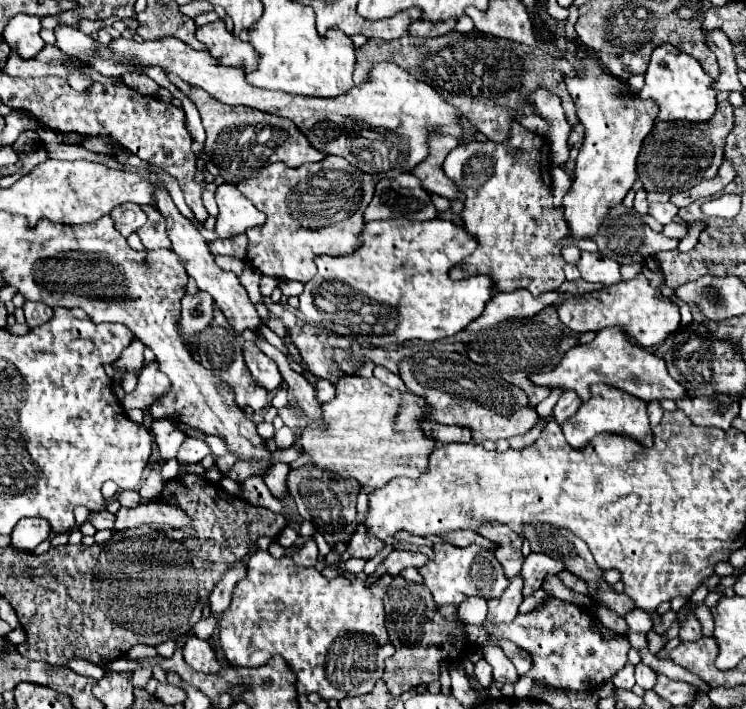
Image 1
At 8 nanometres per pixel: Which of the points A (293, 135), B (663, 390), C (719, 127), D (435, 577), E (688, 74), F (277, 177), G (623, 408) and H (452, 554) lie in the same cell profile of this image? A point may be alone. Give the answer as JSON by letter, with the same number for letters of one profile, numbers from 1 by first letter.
{"A":1,"B":2,"C":3,"D":4,"E":5,"F":6,"G":7,"H":4}

